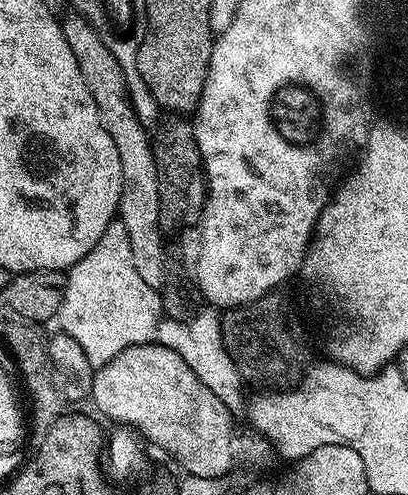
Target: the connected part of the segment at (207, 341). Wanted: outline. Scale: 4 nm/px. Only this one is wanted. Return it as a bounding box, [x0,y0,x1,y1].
[155,309,244,413]

